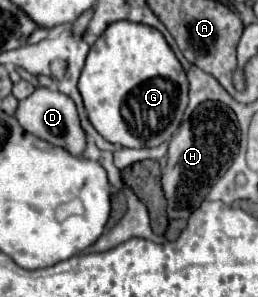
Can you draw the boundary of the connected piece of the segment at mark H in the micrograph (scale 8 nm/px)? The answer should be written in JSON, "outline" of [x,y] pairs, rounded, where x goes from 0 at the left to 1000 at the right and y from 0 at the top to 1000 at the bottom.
{"outline":[[[853,343],[775,350],[729,411],[705,418],[698,444],[659,471],[651,492],[651,559],[628,586],[628,633],[643,653],[651,734],[729,734],[729,721],[767,700],[775,673],[806,633],[891,566],[899,539],[922,519],[930,492],[930,431],[899,364]]]}

